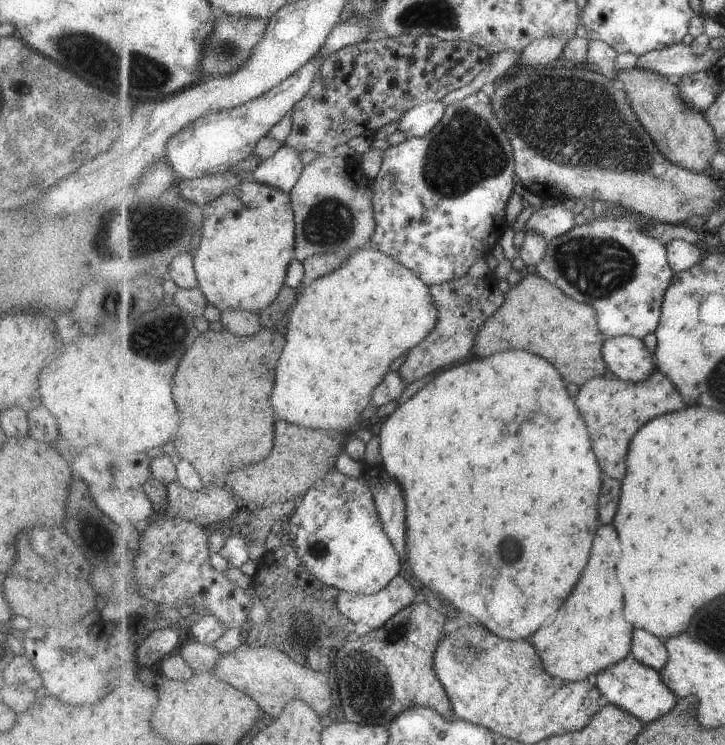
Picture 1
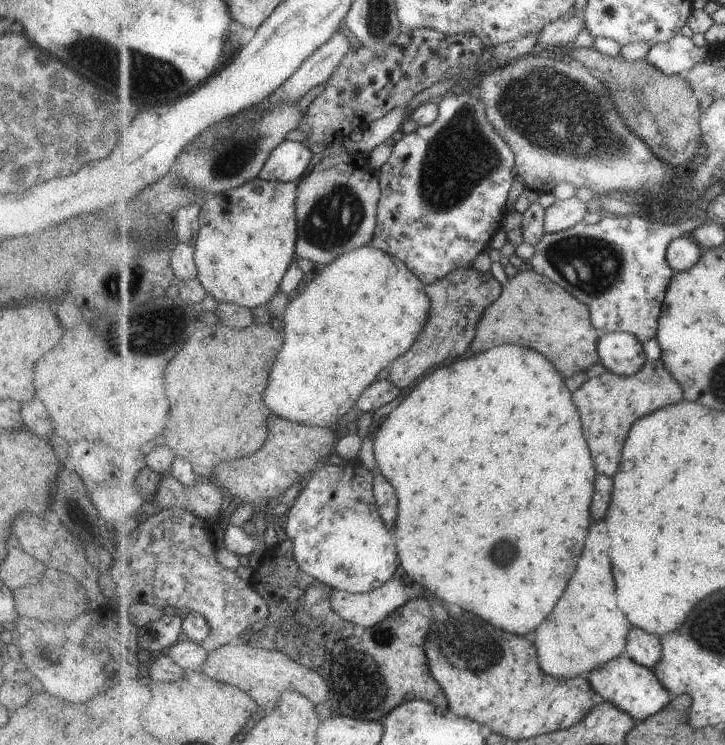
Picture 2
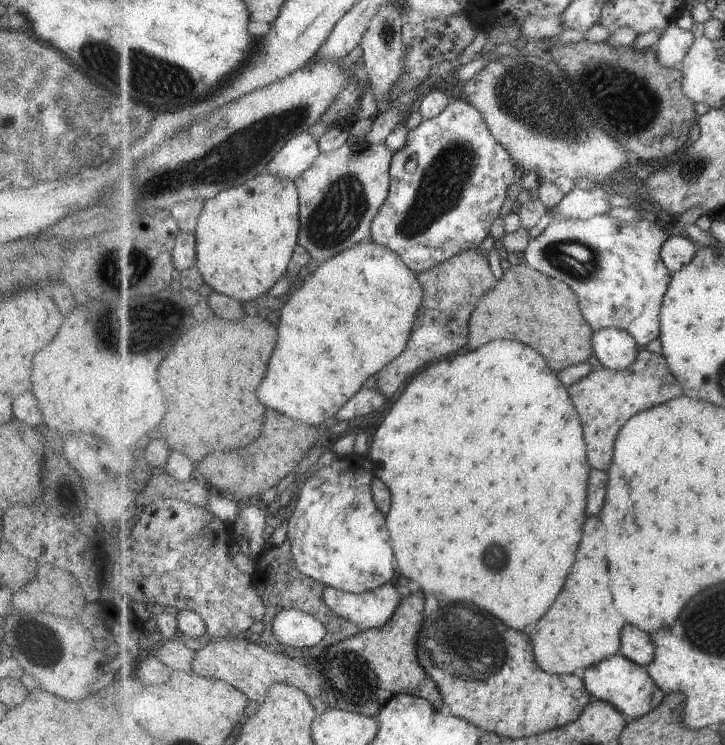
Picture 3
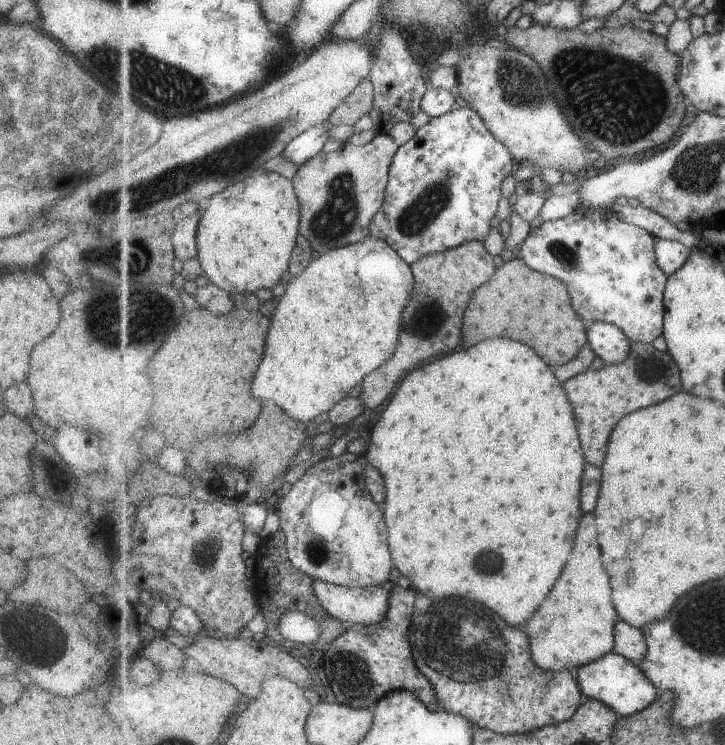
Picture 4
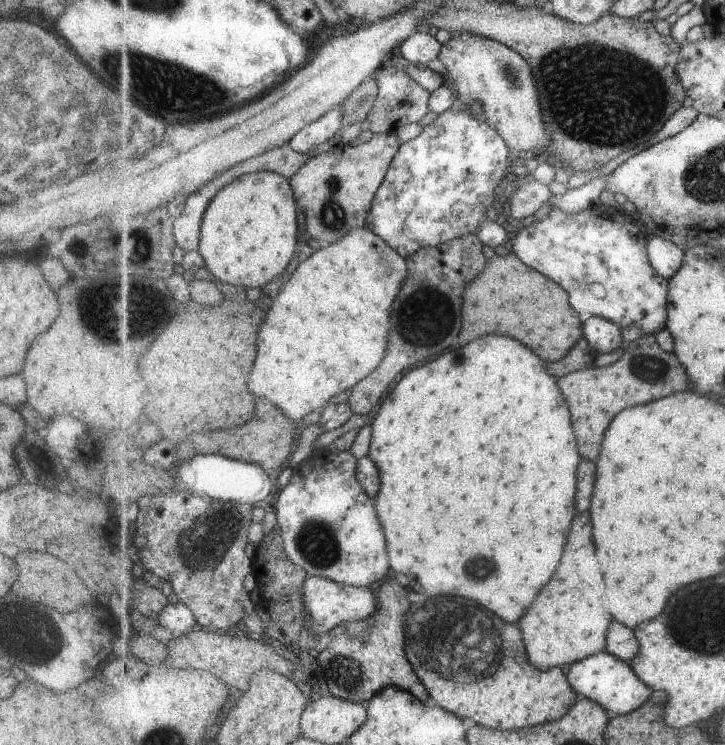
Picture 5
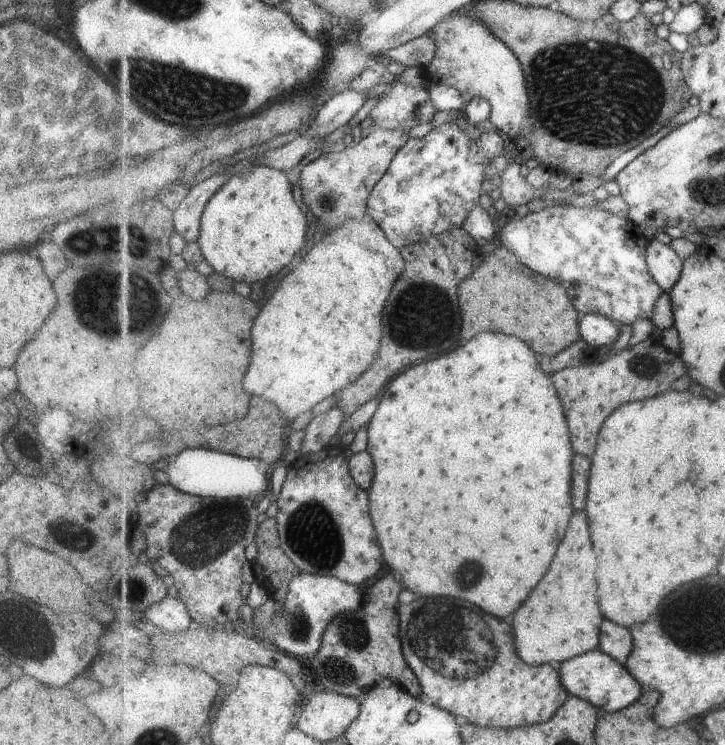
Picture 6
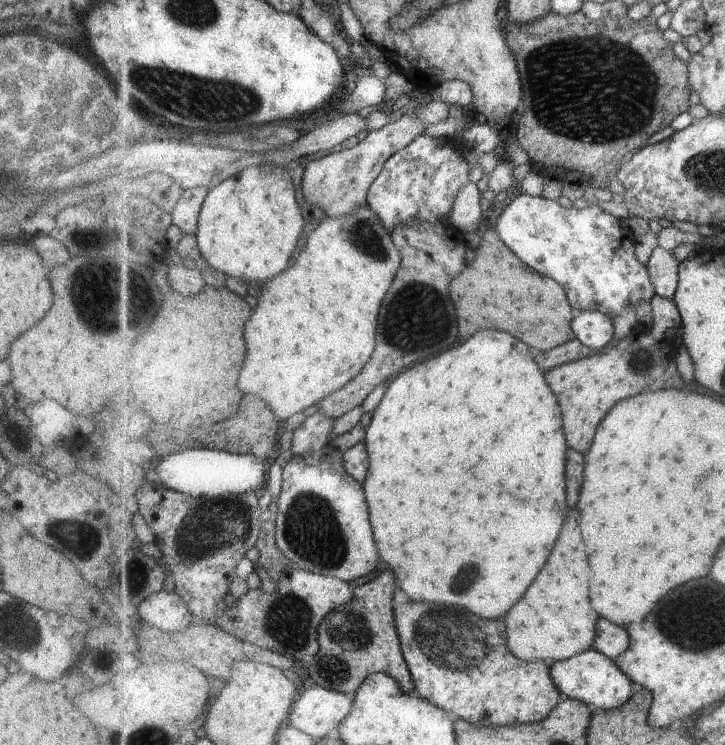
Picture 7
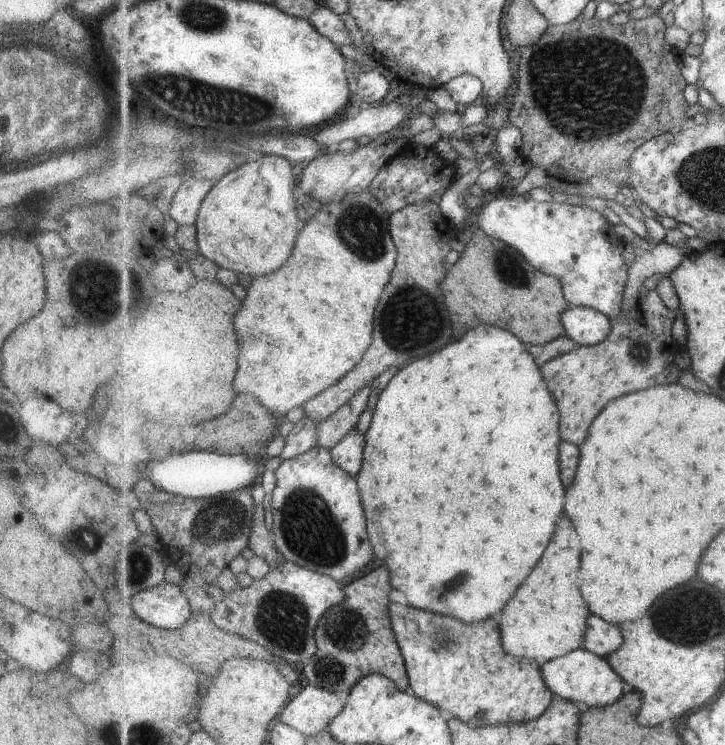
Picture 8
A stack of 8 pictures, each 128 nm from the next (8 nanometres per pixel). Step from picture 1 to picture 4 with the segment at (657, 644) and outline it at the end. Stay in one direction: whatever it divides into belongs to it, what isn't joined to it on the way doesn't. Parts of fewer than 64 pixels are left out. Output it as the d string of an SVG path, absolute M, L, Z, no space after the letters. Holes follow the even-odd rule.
M619 622L615 630L615 653L631 660L639 667L648 654L648 643L641 629Z

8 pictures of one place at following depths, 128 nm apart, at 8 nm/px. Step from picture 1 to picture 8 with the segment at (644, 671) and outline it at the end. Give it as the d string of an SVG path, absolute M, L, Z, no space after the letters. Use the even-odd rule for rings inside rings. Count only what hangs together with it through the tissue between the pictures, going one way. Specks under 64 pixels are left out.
M585 648L547 661L541 668L547 686L554 692L556 698L573 701L582 707L611 706L628 690L623 677L611 666L608 659Z

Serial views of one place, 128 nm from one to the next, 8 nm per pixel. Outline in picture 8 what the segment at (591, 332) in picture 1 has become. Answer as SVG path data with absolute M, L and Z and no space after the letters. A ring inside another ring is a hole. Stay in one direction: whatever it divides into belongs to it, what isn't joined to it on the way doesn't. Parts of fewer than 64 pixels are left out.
M481 228L471 236L463 254L449 268L446 278L442 279L442 285L448 311L451 312L455 327L455 338L463 338L471 328L479 326L481 322L505 328L528 345L544 345L559 337L568 336L562 323L562 314L571 304L563 290L562 280L553 275L545 276L544 272L529 264L527 257L518 248L489 236Z

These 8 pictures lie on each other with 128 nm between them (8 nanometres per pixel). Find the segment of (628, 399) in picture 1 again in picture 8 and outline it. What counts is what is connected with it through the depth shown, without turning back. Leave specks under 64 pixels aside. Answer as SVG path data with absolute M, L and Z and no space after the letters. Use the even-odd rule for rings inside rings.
M657 289L648 291L647 295L638 301L638 304L629 312L620 312L612 320L612 333L595 346L581 346L574 351L556 356L555 360L547 362L543 366L543 376L554 392L555 400L559 400L561 416L563 416L563 440L569 440L573 444L583 444L589 436L589 428L593 420L599 416L613 399L628 395L637 391L642 391L657 385L670 385L678 383L681 378L681 369L675 362L675 354L681 348L679 343L673 338L673 324L679 323L682 319L680 310L671 310L661 298Z

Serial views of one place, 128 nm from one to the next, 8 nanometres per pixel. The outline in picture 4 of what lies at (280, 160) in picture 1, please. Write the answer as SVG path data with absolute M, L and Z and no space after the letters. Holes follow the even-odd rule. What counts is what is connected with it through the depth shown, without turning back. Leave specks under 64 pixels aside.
M329 120L321 125L309 128L285 148L282 156L299 167L307 164L322 152L323 146L325 146L325 142L329 138L331 126L332 123Z

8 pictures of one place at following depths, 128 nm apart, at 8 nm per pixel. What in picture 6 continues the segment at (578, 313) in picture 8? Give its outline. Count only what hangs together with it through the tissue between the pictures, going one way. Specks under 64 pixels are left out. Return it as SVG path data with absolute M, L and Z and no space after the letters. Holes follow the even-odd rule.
M587 313L580 320L580 333L591 346L611 346L621 336L620 324L608 316L597 313Z

